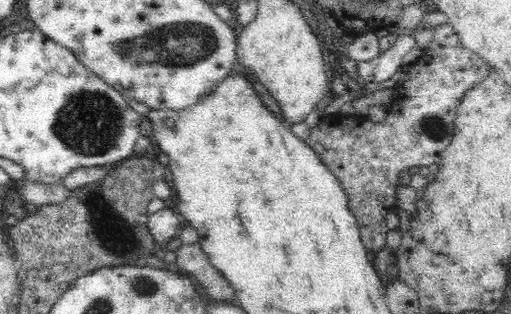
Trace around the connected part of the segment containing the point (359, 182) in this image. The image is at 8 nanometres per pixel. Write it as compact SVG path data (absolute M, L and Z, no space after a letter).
M448 22L431 27L434 33L430 46L423 49L417 61L409 65L402 88L396 90L394 102L384 122L374 124L362 118L334 120L331 131L328 122L314 128L306 144L338 179L346 194L350 212L367 250L380 250L386 244L386 214L395 211L395 192L400 170L430 166L442 160L443 152L454 138L458 106L466 92L476 88L490 76L492 70L476 53L464 48Z

